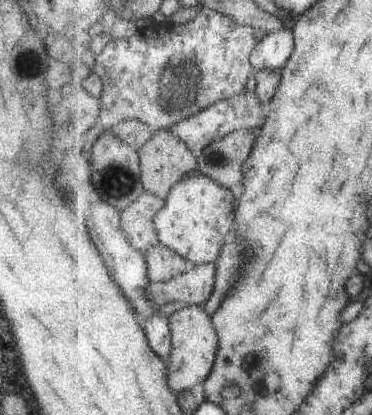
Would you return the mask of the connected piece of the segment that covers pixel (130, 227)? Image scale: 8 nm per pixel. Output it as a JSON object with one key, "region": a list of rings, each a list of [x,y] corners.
{"region":[[[145,191],[121,212],[121,226],[136,249],[147,252],[150,246],[161,244],[154,218],[165,205],[166,199]]]}

